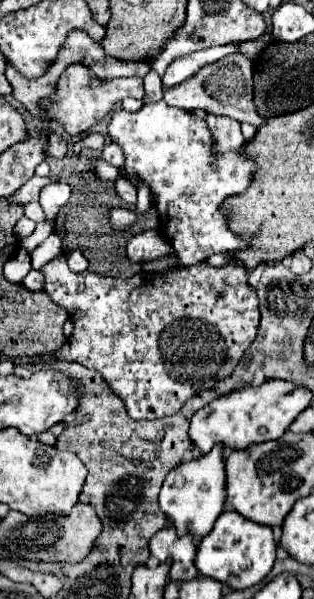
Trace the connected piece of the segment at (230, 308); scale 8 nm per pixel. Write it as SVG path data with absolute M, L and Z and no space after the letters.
M60 254L44 264L40 272L44 274L44 290L48 296L64 306L74 322L74 332L56 352L56 358L96 368L108 380L112 392L126 404L126 412L134 420L172 416L190 396L230 376L258 332L258 296L248 284L248 272L242 264L214 268L200 262L192 268L142 272L128 280L116 280L94 272L74 274L66 264L66 256Z

